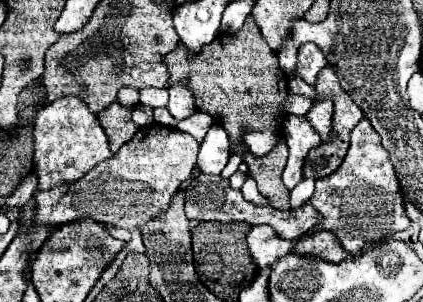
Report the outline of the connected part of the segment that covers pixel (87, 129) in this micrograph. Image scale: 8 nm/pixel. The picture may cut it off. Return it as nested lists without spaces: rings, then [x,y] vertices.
[[[61,96],[45,106],[33,128],[35,138],[35,170],[39,176],[39,190],[53,188],[55,184],[75,182],[87,174],[95,164],[109,160],[113,154],[107,144],[107,136],[97,122],[95,114],[89,112],[87,104],[77,96]]]

